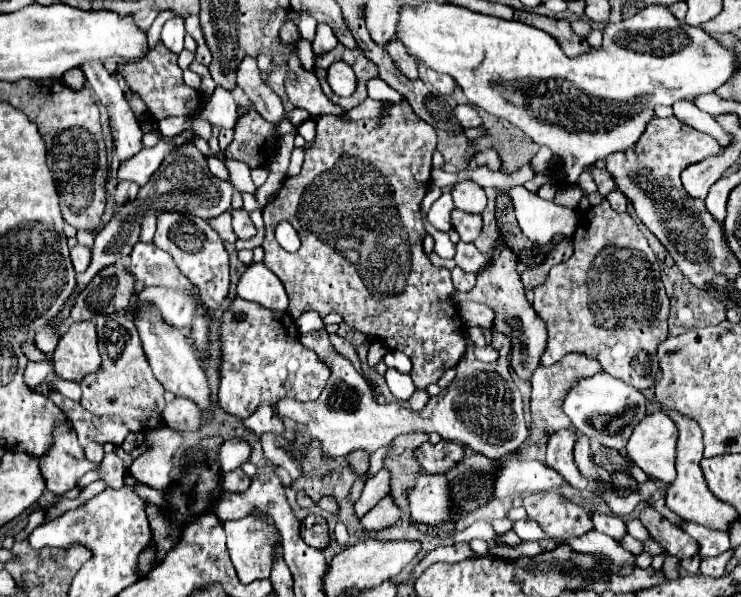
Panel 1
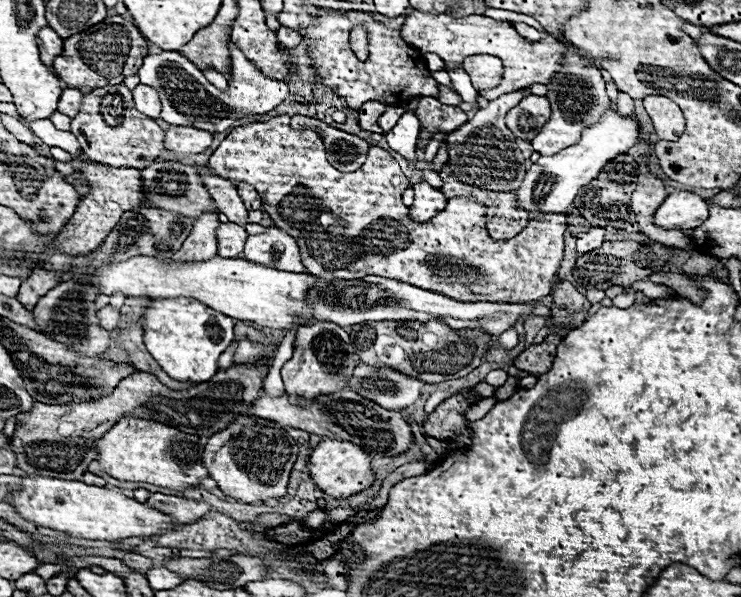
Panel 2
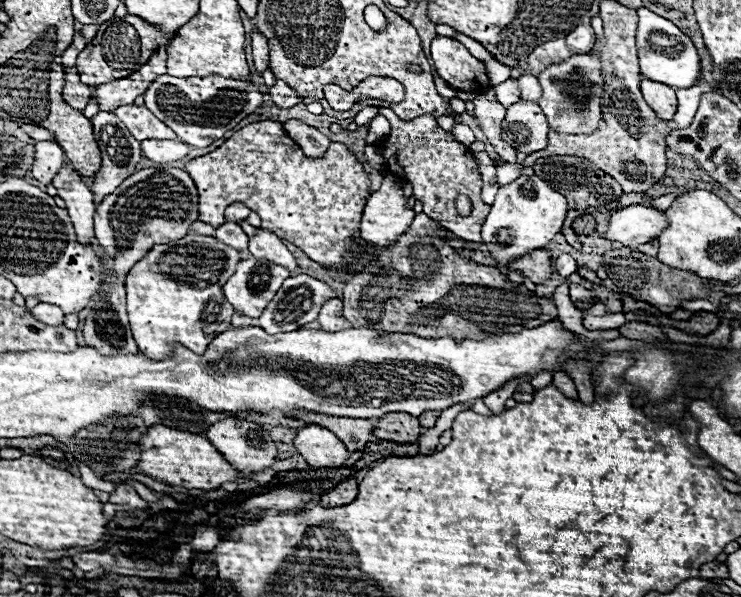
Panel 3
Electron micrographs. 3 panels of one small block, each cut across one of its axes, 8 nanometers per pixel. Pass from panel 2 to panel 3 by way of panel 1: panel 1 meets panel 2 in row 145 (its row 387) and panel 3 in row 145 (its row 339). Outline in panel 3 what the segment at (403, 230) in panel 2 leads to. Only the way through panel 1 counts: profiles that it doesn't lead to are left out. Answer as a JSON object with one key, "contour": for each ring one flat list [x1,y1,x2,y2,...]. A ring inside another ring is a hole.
{"contour":[[262,120,244,126,214,152,190,160,186,164,186,172,196,182,200,194,200,210,202,210,200,220,214,228,222,224,222,214,226,206,230,206,232,202,242,202,262,218,260,226,262,230,274,232,278,238,292,242,318,264,348,266,348,258,352,258,348,254,348,246,354,242,354,238,360,244,368,244,360,238,358,230,360,230,360,214,368,200,370,184,360,162,344,144,332,142,324,158,308,160,300,150,300,146,284,132,280,122]]}

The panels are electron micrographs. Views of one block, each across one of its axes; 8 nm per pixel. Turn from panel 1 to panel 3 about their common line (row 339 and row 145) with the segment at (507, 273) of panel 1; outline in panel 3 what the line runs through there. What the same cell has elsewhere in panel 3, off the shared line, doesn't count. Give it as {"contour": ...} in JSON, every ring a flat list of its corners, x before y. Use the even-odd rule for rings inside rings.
{"contour":[[516,102,506,108,500,138,518,152,532,154,548,146,548,120,534,102]]}

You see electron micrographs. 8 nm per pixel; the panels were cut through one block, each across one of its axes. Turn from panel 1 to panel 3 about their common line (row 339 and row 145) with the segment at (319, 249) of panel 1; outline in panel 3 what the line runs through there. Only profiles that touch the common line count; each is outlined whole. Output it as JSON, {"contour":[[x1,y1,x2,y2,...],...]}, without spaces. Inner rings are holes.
{"contour":[[380,108,380,114,386,116,392,126,388,140,380,146,380,154,384,156,388,170,412,186,412,196,422,202,424,214,436,218,458,238,480,242,480,222,484,222,484,218,488,216,490,206,480,200,482,174,478,172,478,164,470,148,456,142,454,136,442,130,428,114,408,122,400,120,390,108],[458,194,466,194,472,202,472,214,466,218,462,218,454,208,454,200]]}

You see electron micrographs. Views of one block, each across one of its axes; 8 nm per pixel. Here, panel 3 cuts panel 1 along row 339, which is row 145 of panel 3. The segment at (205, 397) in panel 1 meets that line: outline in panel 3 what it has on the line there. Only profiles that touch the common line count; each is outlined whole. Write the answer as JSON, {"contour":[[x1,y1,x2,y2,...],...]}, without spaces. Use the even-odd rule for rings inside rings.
{"contour":[[144,140,140,144,144,158,156,164,168,164,184,158,190,152,190,146,182,140]]}

